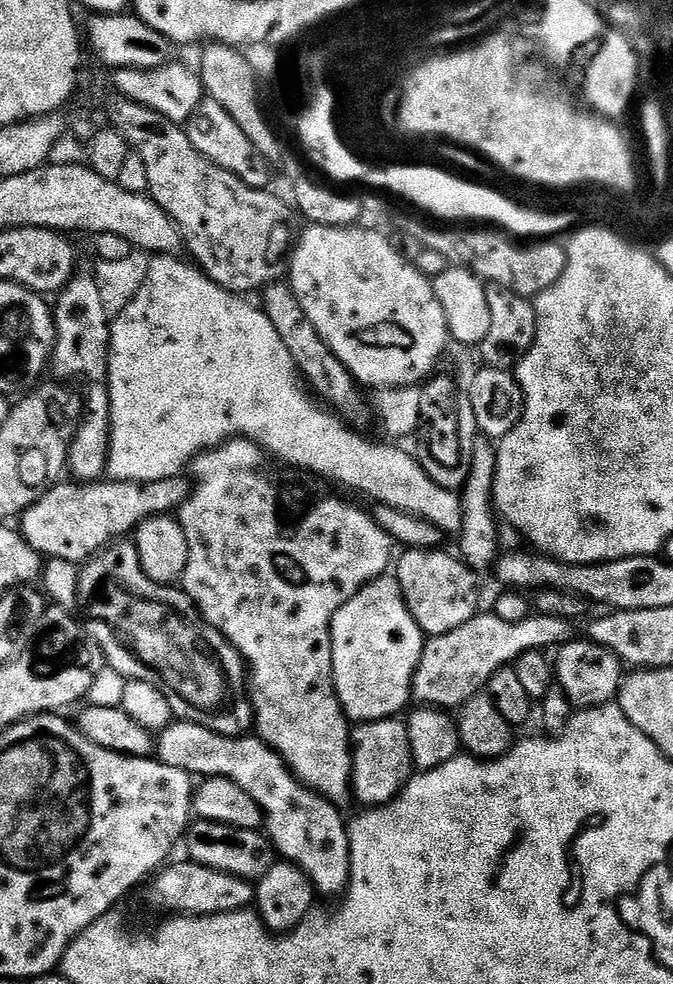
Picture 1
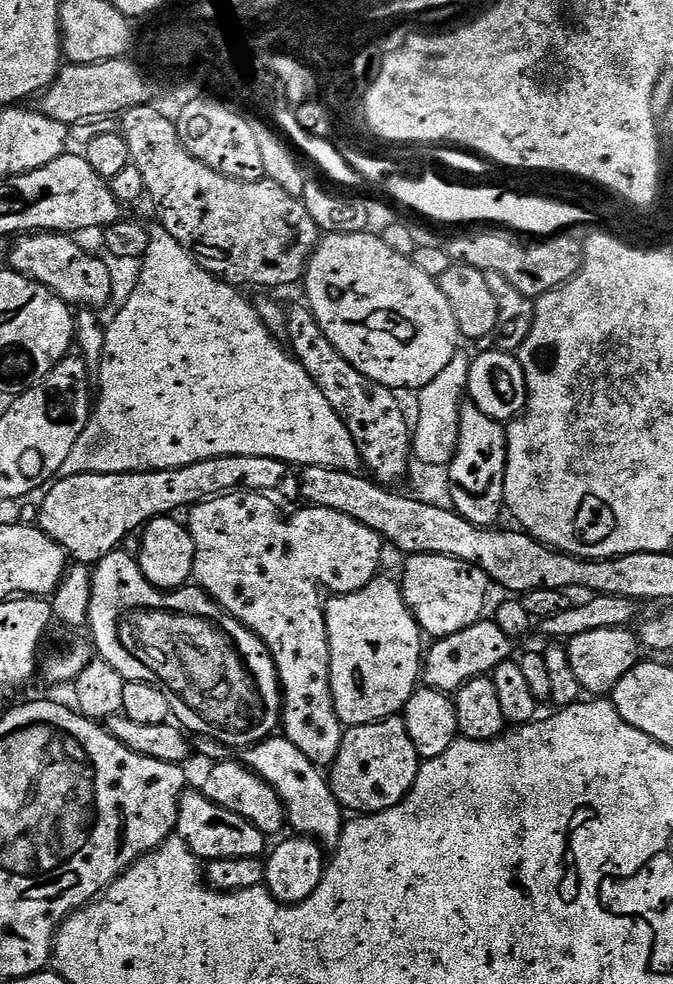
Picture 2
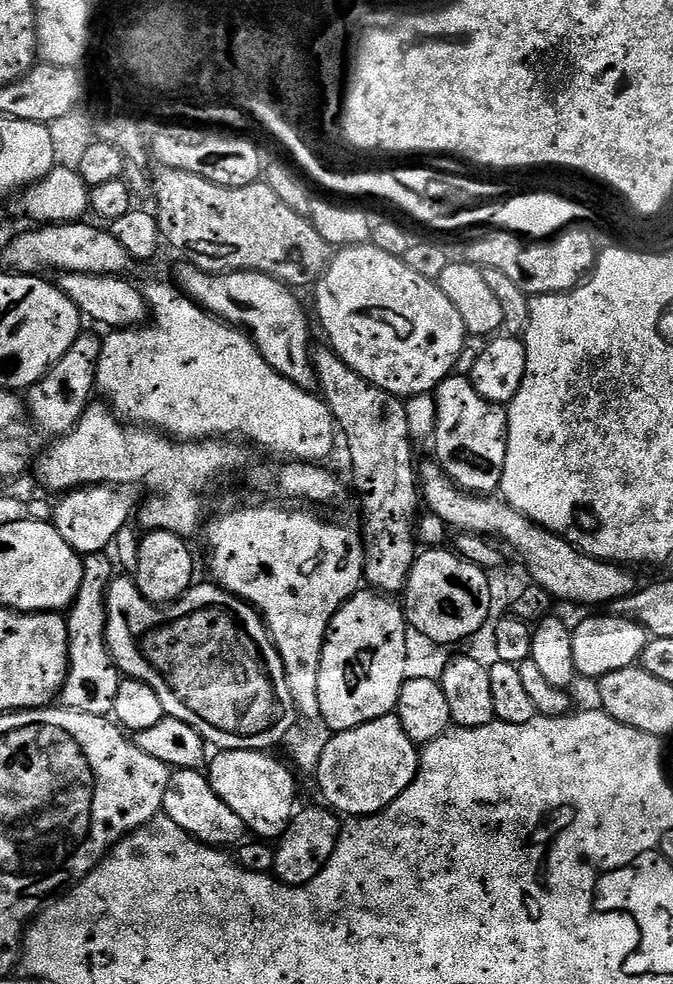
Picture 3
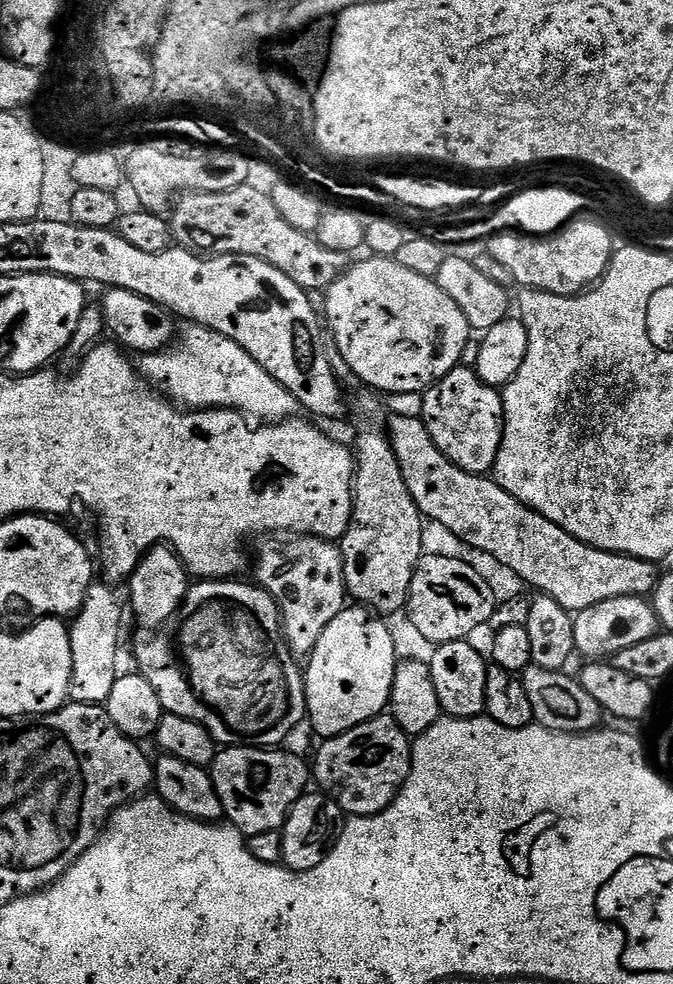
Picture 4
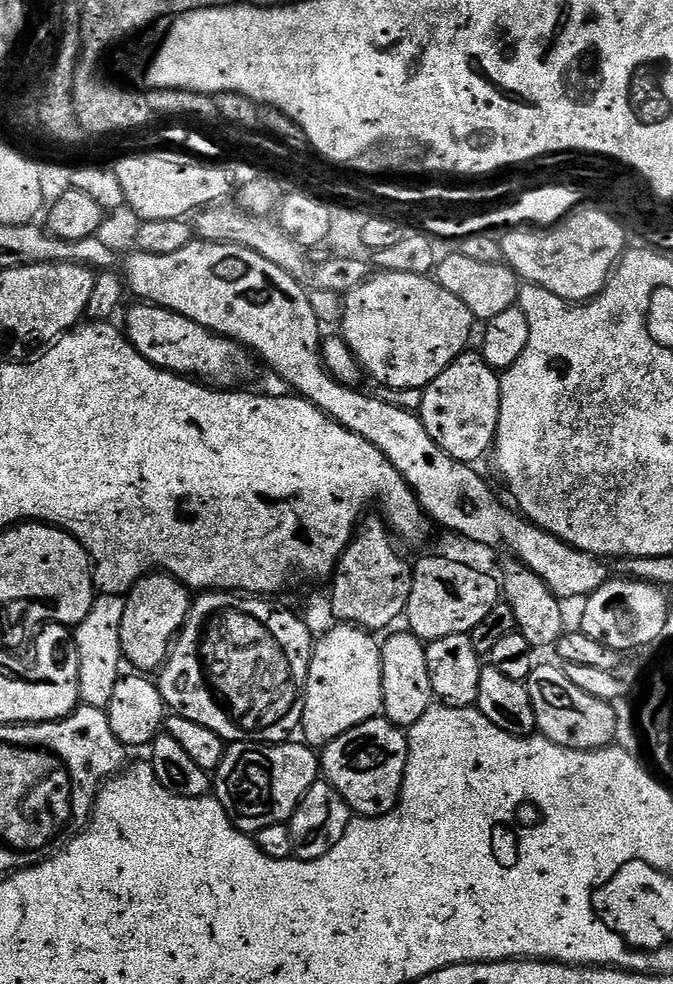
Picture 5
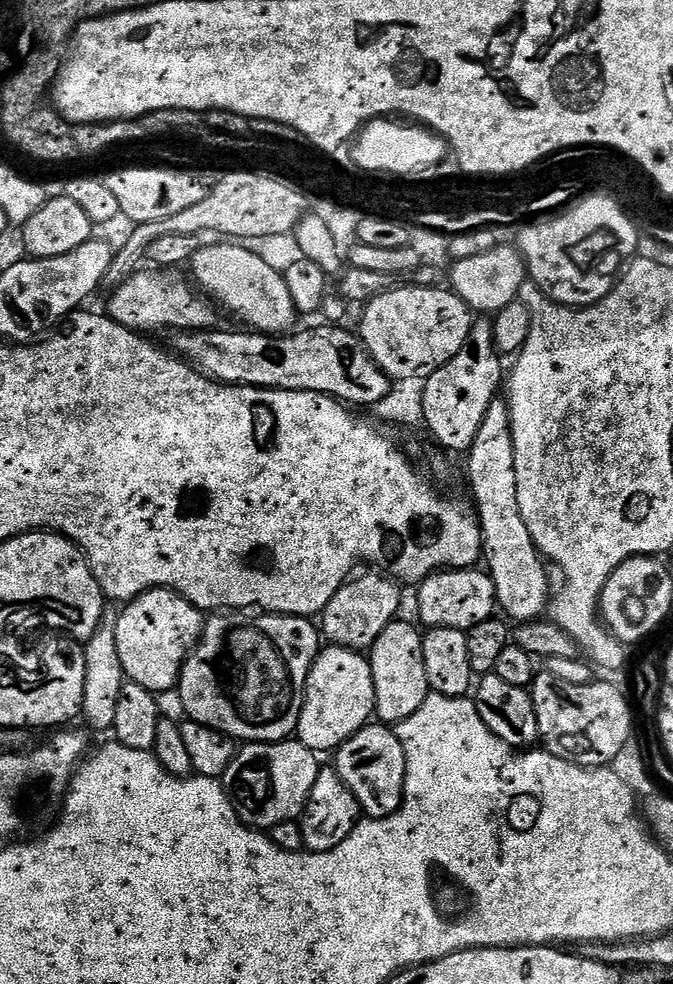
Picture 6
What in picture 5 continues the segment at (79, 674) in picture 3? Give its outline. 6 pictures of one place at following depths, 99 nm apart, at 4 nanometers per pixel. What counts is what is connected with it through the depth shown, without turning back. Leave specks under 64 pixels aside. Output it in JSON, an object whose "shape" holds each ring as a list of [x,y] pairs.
{"shape":[[[119,596],[97,598],[90,606],[90,614],[81,624],[75,625],[74,635],[80,663],[80,698],[87,707],[107,709],[110,694],[122,675],[120,654],[120,630],[122,614],[126,614],[124,600]]]}

